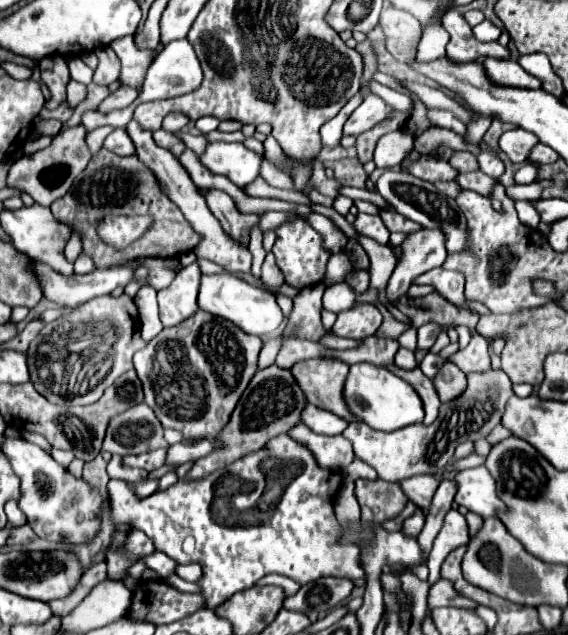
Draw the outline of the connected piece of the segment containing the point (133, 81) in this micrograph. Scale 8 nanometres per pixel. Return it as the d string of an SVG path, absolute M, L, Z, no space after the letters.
M131 35L114 39L110 43L110 47L116 51L120 63L122 63L122 73L120 73L120 81L124 85L130 87L142 87L146 72L152 64L154 50L139 50Z

